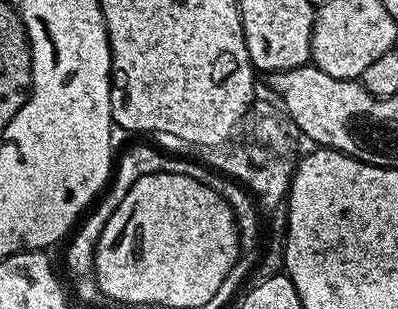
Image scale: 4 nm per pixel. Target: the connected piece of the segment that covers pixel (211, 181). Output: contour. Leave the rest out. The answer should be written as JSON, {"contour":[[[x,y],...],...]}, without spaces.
{"contour":[[[149,143],[149,145],[132,145],[128,150],[119,154],[118,159],[124,162],[124,165],[116,161],[114,173],[120,176],[120,181],[132,181],[134,183],[138,183],[138,179],[142,179],[140,173],[144,174],[144,176],[154,175],[155,173],[173,173],[174,175],[186,175],[190,179],[198,179],[204,182],[206,187],[210,187],[210,191],[222,195],[222,199],[226,199],[226,203],[232,208],[232,214],[236,219],[236,226],[240,232],[241,254],[255,258],[257,256],[256,252],[260,249],[262,217],[248,190],[240,182],[234,181],[230,177],[225,177],[223,173],[210,171],[208,166],[199,160],[187,161],[186,158],[180,156],[184,155],[173,155],[171,152],[165,151],[152,143]]]}

